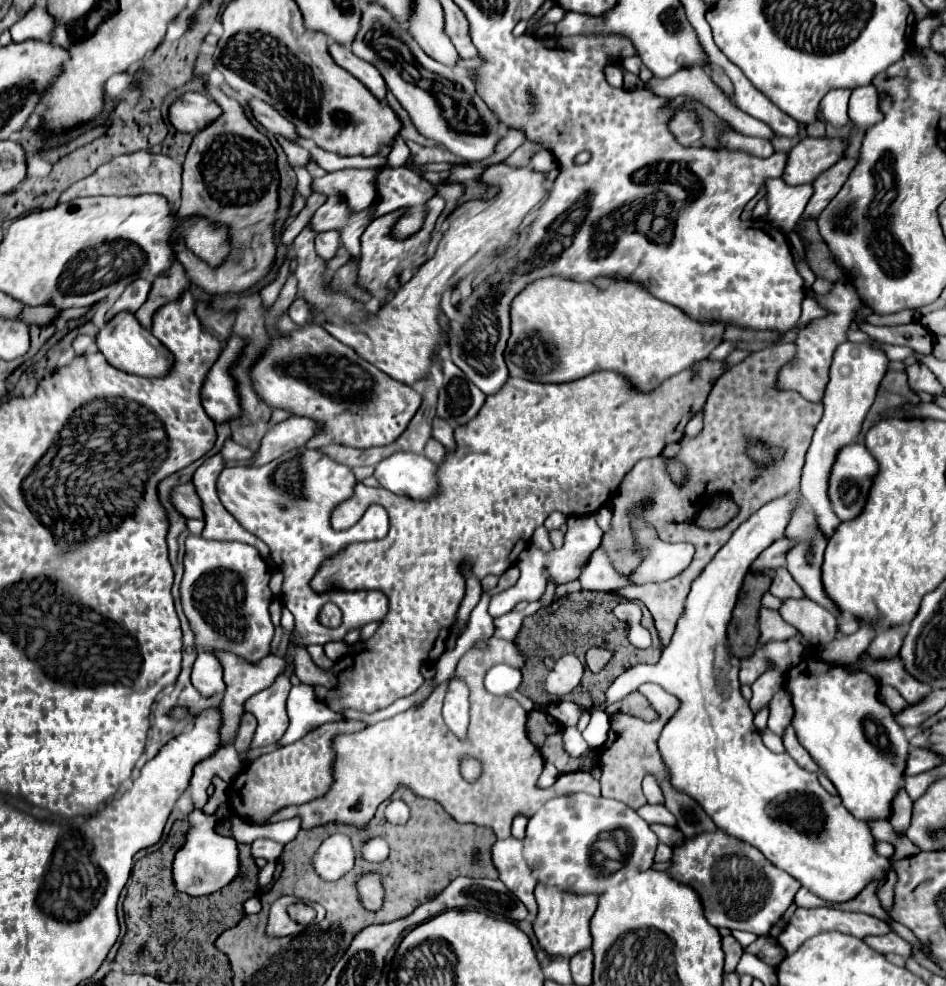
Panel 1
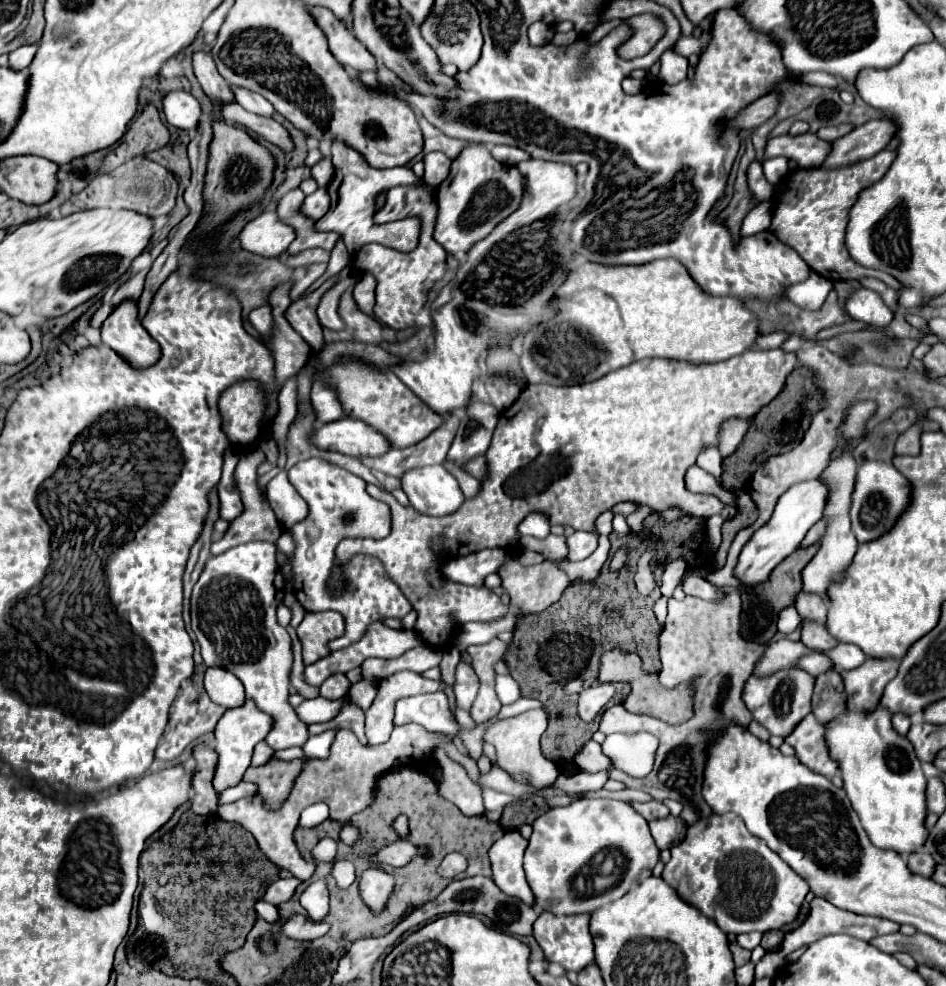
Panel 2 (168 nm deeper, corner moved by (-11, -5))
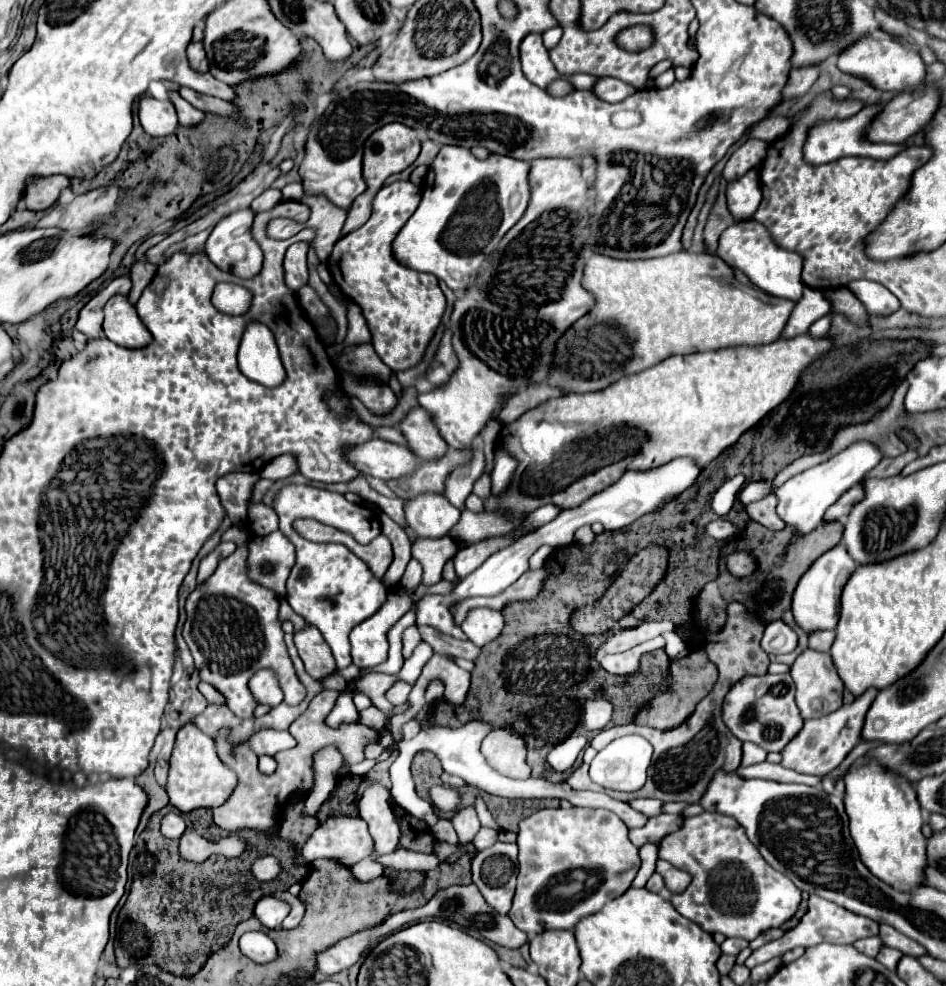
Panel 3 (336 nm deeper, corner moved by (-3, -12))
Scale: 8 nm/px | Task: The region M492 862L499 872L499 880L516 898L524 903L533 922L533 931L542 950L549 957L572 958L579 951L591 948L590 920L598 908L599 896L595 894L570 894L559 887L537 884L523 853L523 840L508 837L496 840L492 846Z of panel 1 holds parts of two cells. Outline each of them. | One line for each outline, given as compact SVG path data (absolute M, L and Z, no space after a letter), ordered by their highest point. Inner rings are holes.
M514 837L496 840L492 846L492 862L499 872L500 882L524 903L530 918L537 916L534 896L537 880L524 857L523 840Z
M536 884L534 896L537 902L537 916L531 919L533 931L546 955L572 958L579 951L591 948L593 939L590 932L590 920L598 908L598 895L570 894L559 887Z

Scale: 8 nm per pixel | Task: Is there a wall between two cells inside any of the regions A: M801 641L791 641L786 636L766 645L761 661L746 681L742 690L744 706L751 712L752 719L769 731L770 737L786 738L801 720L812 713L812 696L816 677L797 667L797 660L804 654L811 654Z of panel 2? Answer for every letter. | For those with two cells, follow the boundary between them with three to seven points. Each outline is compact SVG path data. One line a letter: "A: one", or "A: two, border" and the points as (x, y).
A: two, border (797, 667), (780, 668), (767, 674), (753, 673)

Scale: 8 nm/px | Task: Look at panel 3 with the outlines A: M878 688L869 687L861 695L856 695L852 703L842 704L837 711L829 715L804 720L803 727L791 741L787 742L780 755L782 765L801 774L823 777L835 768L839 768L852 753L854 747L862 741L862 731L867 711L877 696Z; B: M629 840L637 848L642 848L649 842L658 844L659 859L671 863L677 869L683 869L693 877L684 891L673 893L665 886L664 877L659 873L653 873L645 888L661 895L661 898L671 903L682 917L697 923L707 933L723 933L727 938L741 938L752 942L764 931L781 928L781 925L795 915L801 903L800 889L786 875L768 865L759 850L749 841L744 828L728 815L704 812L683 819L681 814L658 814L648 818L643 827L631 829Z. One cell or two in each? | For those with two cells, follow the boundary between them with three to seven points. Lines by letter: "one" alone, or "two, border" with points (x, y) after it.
A: one
B: two, border (683, 819), (681, 825), (676, 830), (667, 834), (660, 844)

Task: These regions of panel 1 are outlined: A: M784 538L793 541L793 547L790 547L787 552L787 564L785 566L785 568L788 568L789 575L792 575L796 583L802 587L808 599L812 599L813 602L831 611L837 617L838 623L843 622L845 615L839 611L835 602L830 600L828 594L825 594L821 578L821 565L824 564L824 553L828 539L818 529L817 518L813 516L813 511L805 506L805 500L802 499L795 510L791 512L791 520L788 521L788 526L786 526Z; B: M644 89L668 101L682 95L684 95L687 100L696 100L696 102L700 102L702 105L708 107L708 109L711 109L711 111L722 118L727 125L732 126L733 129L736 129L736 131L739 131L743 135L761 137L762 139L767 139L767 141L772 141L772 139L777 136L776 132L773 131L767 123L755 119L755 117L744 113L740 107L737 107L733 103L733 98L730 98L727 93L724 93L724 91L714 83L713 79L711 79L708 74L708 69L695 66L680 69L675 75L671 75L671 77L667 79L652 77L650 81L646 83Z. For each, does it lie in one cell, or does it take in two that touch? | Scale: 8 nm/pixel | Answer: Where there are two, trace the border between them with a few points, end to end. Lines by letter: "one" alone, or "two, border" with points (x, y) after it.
A: one
B: one

